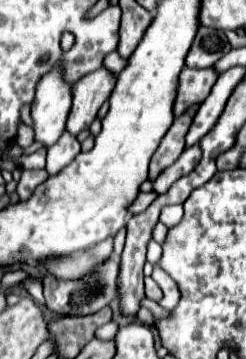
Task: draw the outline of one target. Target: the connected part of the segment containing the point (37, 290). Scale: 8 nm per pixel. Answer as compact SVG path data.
M26 280L26 282L20 282L20 284L16 284L16 286L22 286L22 288L36 300L36 304L40 304L40 306L44 308L45 299L41 280Z

